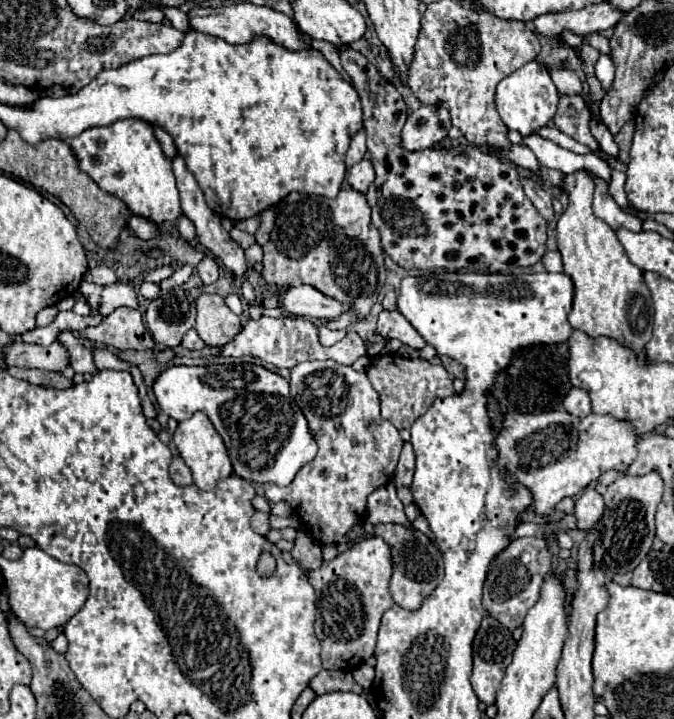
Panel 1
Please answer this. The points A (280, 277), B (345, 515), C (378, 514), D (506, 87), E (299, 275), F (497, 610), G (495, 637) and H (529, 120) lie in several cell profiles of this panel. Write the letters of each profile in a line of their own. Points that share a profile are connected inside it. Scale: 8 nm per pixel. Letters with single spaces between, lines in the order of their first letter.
A E
B
C
D H
F
G

